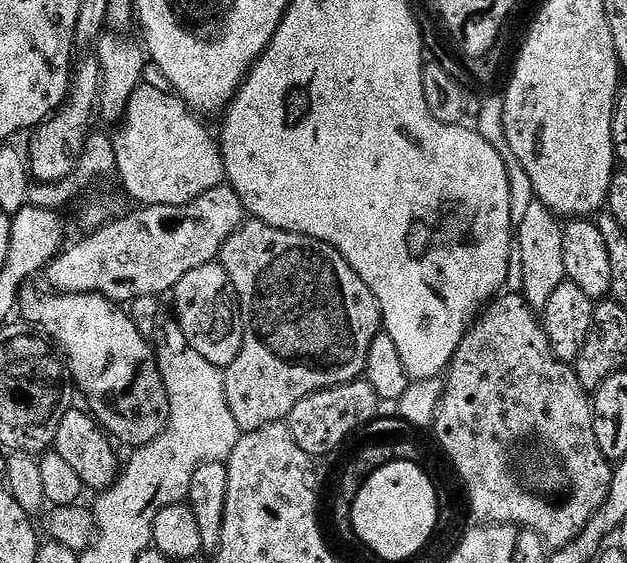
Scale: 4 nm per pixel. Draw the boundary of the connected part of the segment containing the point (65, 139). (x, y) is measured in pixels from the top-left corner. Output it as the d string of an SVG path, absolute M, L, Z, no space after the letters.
M89 56L79 66L77 63L72 70L70 92L62 103L61 110L33 131L30 154L28 150L28 169L39 183L60 182L70 177L78 167L78 158L82 155L82 149L92 130L90 121L95 121L96 118L101 78L101 65L96 57Z

